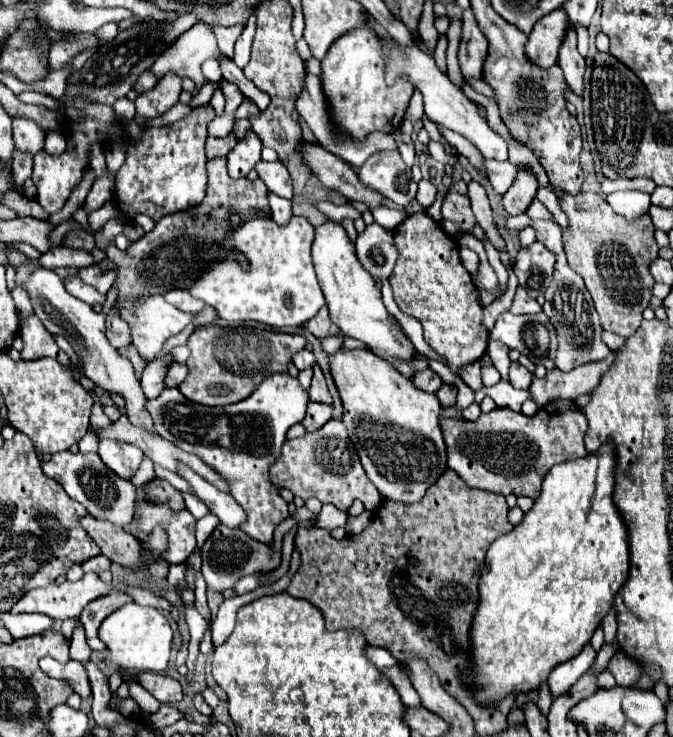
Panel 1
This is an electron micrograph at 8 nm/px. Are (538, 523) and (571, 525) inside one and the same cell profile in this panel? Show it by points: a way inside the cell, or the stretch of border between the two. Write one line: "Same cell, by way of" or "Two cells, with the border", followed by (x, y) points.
Same cell, by way of (554, 518)

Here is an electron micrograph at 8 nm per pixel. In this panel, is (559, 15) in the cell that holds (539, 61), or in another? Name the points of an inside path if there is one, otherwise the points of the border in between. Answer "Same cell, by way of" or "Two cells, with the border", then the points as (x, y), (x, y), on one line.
Same cell, by way of (548, 39)

